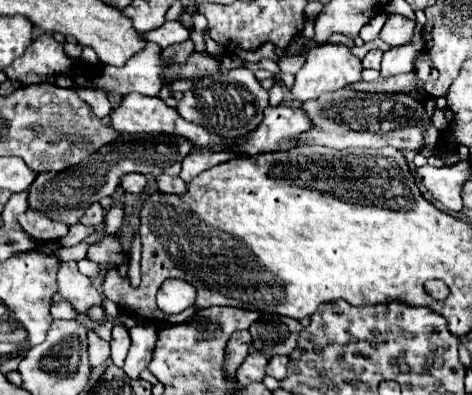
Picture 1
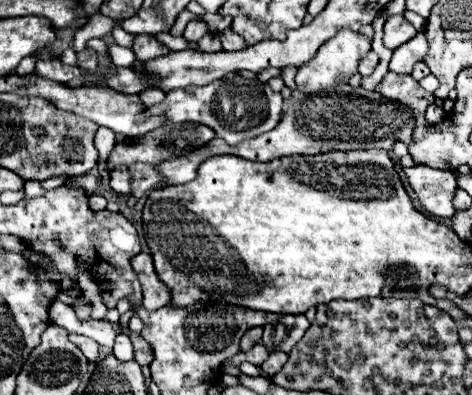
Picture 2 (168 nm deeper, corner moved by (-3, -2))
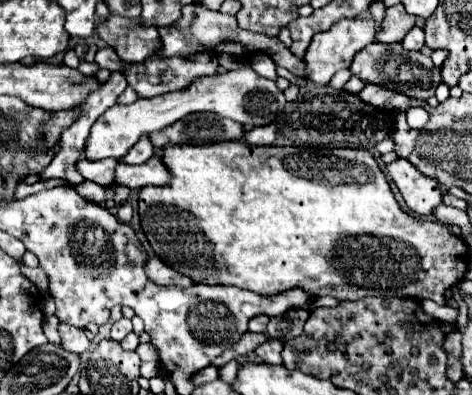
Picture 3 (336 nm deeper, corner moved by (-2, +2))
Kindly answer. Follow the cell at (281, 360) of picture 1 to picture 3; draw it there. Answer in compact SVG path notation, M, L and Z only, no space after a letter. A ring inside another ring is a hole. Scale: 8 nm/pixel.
M269 338L259 348L255 348L255 354L261 358L261 362L281 364L281 350L283 350L283 342Z

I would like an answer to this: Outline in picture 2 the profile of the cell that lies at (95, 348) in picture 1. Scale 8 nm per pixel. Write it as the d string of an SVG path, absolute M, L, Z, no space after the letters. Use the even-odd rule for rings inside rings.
M70 334L70 340L84 352L84 356L90 360L90 362L96 362L98 356L100 356L100 346L88 338L88 336L78 336L78 334Z

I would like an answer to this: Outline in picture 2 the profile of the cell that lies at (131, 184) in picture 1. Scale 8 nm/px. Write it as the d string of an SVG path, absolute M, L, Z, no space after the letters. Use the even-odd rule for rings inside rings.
M116 168L116 172L110 174L110 186L118 194L130 194L130 190L132 190L130 182L132 182L132 176L130 176L128 168Z

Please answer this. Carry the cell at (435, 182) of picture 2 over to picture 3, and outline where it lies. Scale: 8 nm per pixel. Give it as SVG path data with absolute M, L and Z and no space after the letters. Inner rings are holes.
M399 158L387 164L387 170L411 212L419 216L429 216L431 210L441 204L443 194L437 180L423 176L411 162Z

